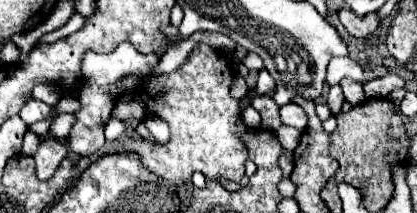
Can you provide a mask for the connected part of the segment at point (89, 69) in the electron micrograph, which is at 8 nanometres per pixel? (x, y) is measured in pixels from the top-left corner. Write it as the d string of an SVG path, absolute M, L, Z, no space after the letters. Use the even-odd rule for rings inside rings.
M121 44L107 56L87 52L83 60L83 80L87 84L113 84L127 74L145 78L155 68L151 60L155 60L155 56L139 56L131 44Z

